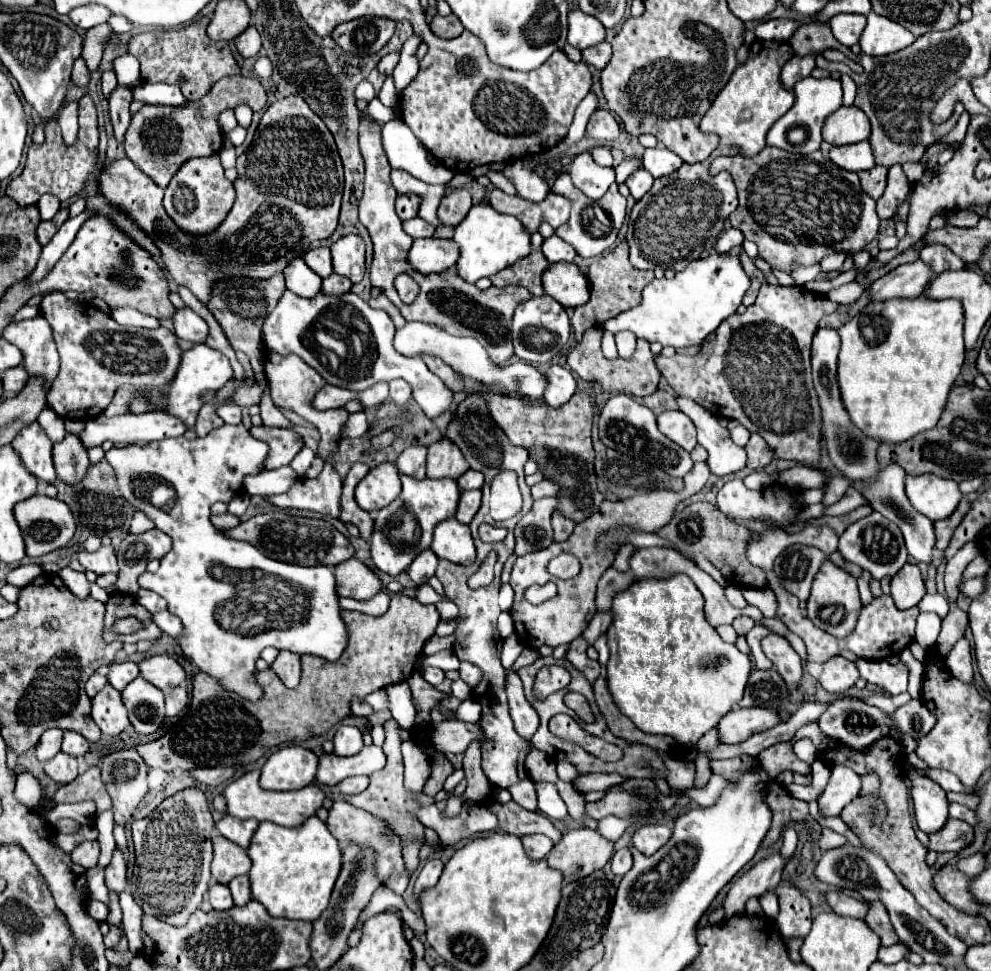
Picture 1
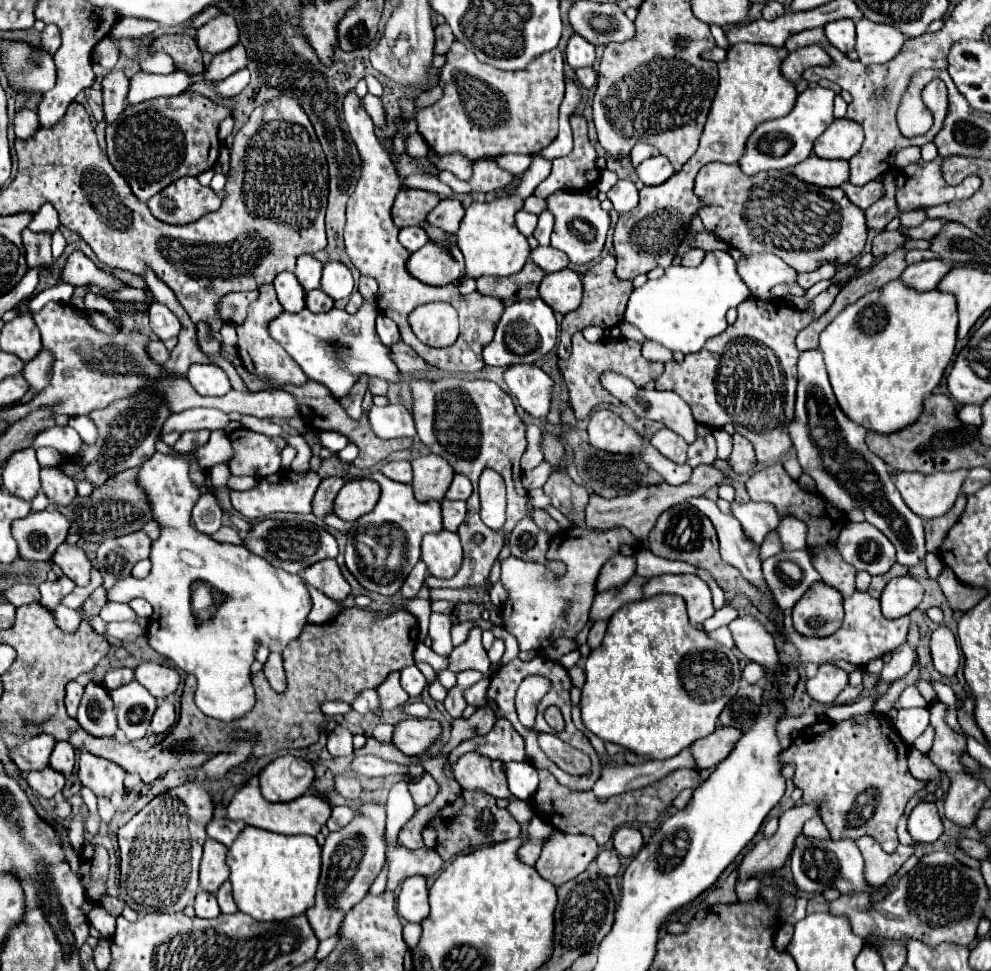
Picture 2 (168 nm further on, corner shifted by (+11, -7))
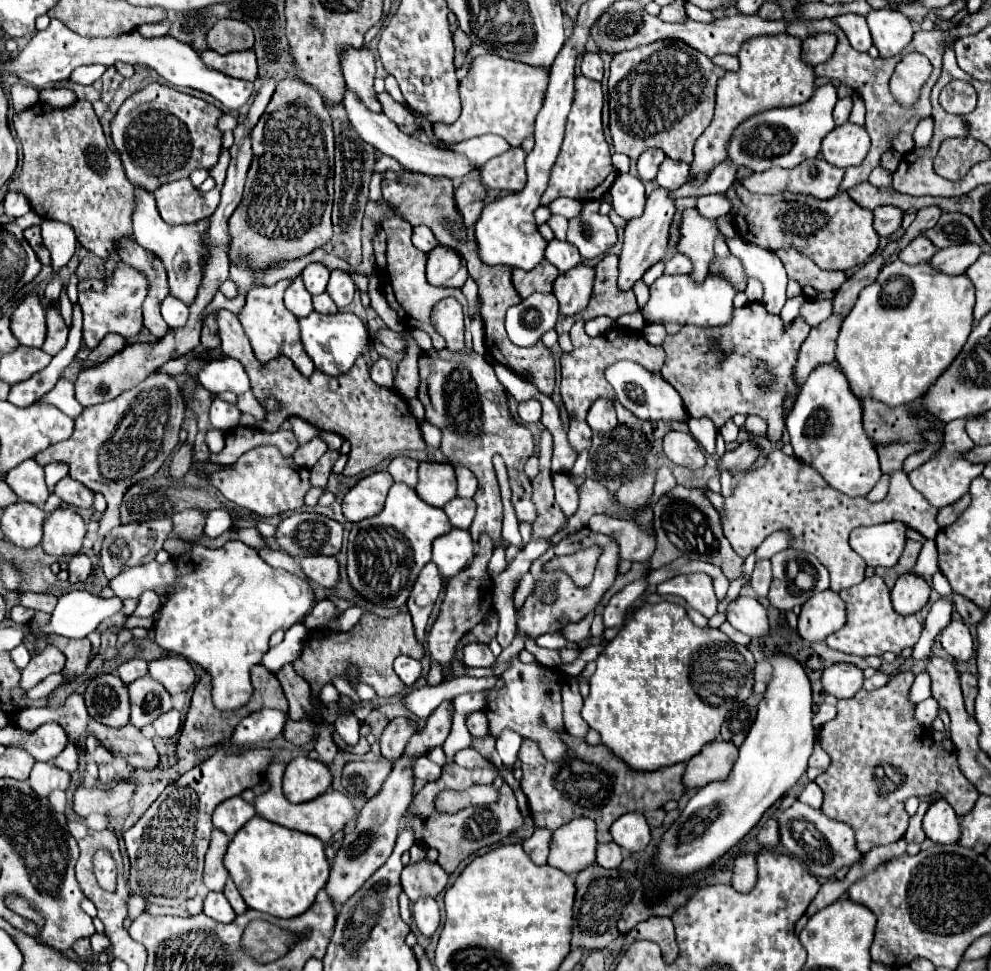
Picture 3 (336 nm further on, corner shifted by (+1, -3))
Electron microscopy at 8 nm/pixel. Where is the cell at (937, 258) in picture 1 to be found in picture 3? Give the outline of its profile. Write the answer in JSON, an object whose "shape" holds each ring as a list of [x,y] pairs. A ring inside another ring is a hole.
{"shape":[[[919,235],[903,251],[899,251],[899,259],[907,265],[917,265],[923,261],[929,261],[935,255],[935,251],[937,247],[925,235]]]}

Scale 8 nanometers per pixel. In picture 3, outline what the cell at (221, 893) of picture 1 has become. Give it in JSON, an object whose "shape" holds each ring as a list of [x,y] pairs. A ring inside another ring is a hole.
{"shape":[[[209,893],[205,897],[205,903],[203,903],[203,913],[219,923],[231,923],[235,919],[235,911],[231,909],[229,901],[225,899],[223,893]]]}

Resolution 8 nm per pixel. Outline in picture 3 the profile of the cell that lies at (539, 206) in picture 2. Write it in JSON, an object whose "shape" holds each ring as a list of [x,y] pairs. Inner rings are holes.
{"shape":[[[559,197],[555,201],[551,201],[551,205],[547,205],[551,213],[557,213],[557,215],[563,215],[567,219],[579,215],[581,211],[581,203],[575,201],[575,199],[567,199],[567,197]]]}

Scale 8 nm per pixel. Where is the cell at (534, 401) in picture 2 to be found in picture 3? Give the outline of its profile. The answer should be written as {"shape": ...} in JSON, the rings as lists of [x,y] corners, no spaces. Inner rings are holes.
{"shape":[[[529,399],[529,401],[519,403],[519,417],[525,423],[541,421],[541,405],[539,405],[539,401],[537,399]]]}

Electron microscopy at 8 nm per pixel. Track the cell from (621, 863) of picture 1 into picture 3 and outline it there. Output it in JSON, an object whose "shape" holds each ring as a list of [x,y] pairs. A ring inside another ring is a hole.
{"shape":[[[607,843],[607,845],[599,845],[597,847],[597,863],[605,869],[617,869],[623,861],[623,851],[619,845],[615,843]]]}

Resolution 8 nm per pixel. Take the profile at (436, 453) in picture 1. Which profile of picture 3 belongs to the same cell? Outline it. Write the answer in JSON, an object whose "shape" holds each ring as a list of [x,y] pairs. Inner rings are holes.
{"shape":[[[419,463],[419,483],[415,491],[425,503],[443,507],[457,495],[455,467],[451,463]]]}

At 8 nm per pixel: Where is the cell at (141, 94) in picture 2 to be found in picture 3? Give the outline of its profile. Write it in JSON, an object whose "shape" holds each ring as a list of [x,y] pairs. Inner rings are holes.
{"shape":[[[211,49],[199,53],[201,61],[225,75],[231,75],[235,79],[245,79],[245,81],[255,81],[257,79],[257,61],[255,61],[255,53],[253,49],[247,51],[239,51],[239,53],[227,53],[227,55],[219,55]]]}

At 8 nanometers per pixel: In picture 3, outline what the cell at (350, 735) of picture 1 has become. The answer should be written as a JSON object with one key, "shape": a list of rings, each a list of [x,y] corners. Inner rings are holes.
{"shape":[[[341,715],[335,721],[335,729],[347,745],[355,745],[359,741],[359,721],[355,715]]]}

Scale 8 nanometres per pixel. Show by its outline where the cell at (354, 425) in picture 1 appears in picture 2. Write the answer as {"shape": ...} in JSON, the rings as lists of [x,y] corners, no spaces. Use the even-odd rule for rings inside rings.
{"shape":[[[321,431],[321,445],[331,449],[333,453],[341,451],[347,445],[347,437],[343,437],[341,433],[333,433],[333,431]]]}

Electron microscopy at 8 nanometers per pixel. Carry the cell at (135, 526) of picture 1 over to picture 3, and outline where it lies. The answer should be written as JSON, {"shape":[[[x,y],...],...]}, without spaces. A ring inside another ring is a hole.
{"shape":[[[185,509],[173,517],[173,535],[183,537],[185,541],[193,541],[203,537],[205,513],[199,509]]]}

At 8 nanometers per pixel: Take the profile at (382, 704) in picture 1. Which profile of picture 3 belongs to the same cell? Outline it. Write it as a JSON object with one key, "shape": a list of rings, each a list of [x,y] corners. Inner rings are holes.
{"shape":[[[325,685],[325,687],[321,689],[319,697],[323,699],[323,703],[325,703],[325,705],[335,705],[335,703],[339,703],[339,699],[341,699],[339,691],[337,691],[333,685]]]}

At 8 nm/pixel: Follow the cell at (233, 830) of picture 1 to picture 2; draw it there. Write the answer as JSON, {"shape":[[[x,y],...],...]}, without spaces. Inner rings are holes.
{"shape":[[[215,817],[207,823],[207,835],[229,847],[235,841],[235,837],[243,831],[243,827],[245,827],[243,821],[231,821],[227,817],[221,817],[221,819]]]}

